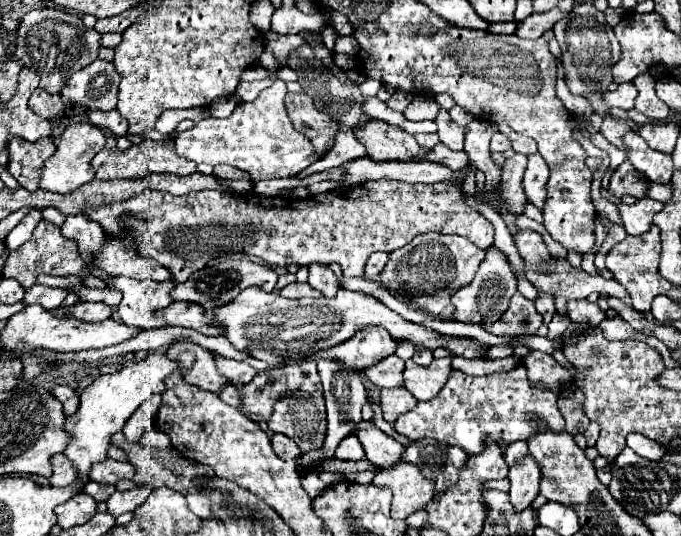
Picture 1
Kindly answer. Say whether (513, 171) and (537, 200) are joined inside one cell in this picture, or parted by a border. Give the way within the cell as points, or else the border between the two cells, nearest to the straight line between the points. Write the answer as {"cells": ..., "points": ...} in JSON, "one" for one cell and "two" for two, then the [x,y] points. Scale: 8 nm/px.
{"cells":"two","points":[[528,156],[528,163],[522,180],[524,196],[527,198],[528,202]]}

